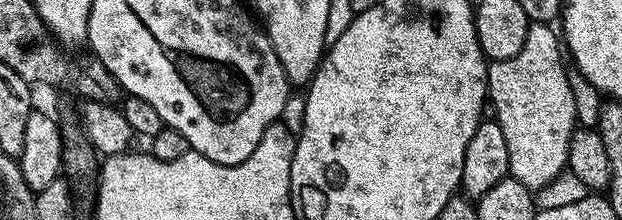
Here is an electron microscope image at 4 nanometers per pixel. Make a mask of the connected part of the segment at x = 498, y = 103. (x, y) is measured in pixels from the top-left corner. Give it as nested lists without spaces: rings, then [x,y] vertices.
[[[534,23],[529,26],[527,31],[526,39],[522,49],[514,55],[514,57],[506,60],[500,60],[491,62],[487,66],[487,92],[488,99],[491,105],[491,108],[494,107],[496,115],[494,115],[495,122],[498,122],[500,127],[504,132],[504,139],[507,142],[508,146],[508,159],[510,167],[511,178],[514,178],[520,181],[526,188],[531,191],[539,191],[549,185],[553,180],[558,178],[563,174],[563,171],[567,168],[567,153],[568,145],[570,144],[571,137],[576,130],[576,101],[570,87],[570,83],[566,77],[566,73],[560,63],[560,53],[562,54],[562,49],[560,46],[560,39],[557,35],[557,32],[551,30],[552,27],[549,24]]]

